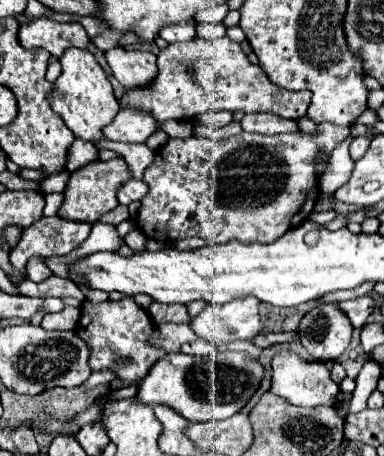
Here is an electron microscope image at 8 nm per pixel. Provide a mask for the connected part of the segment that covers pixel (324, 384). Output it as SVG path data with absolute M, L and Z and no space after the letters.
M281 351L281 353L275 355L275 359L273 359L273 385L271 385L271 393L283 397L291 405L299 405L299 407L327 405L327 407L333 407L339 391L339 385L331 379L331 371L327 369L327 365L303 361L293 351Z

